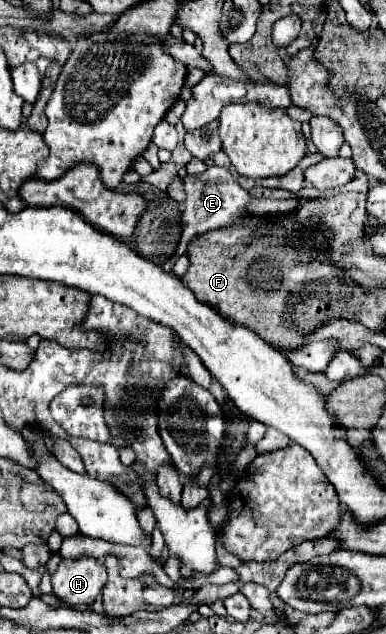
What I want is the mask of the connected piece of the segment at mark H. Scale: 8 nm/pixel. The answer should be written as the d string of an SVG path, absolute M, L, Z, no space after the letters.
M82 557L76 561L62 559L52 575L52 591L68 607L90 607L102 593L104 585L106 567L92 557Z

